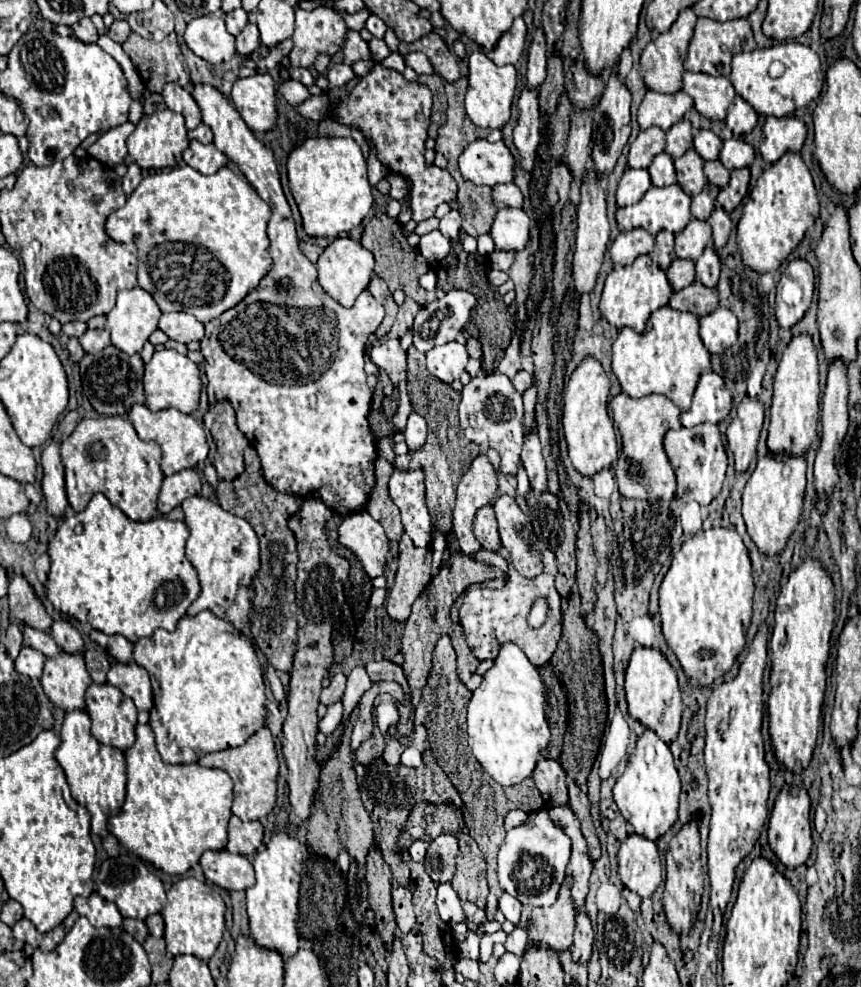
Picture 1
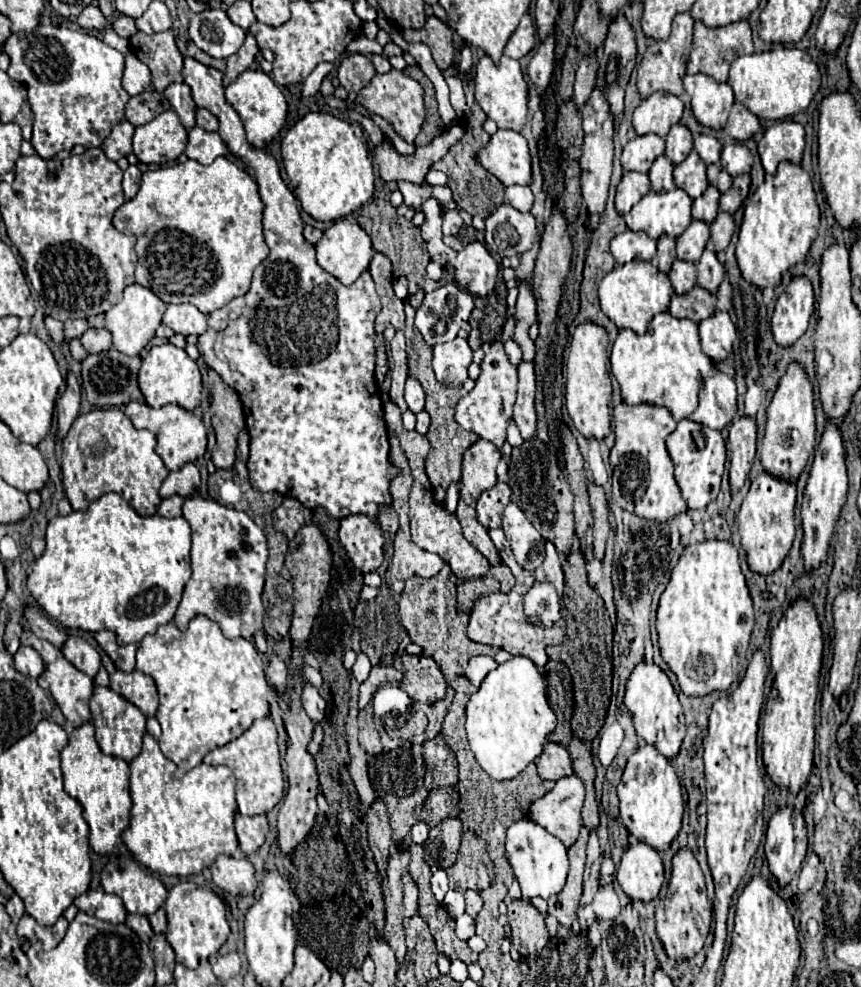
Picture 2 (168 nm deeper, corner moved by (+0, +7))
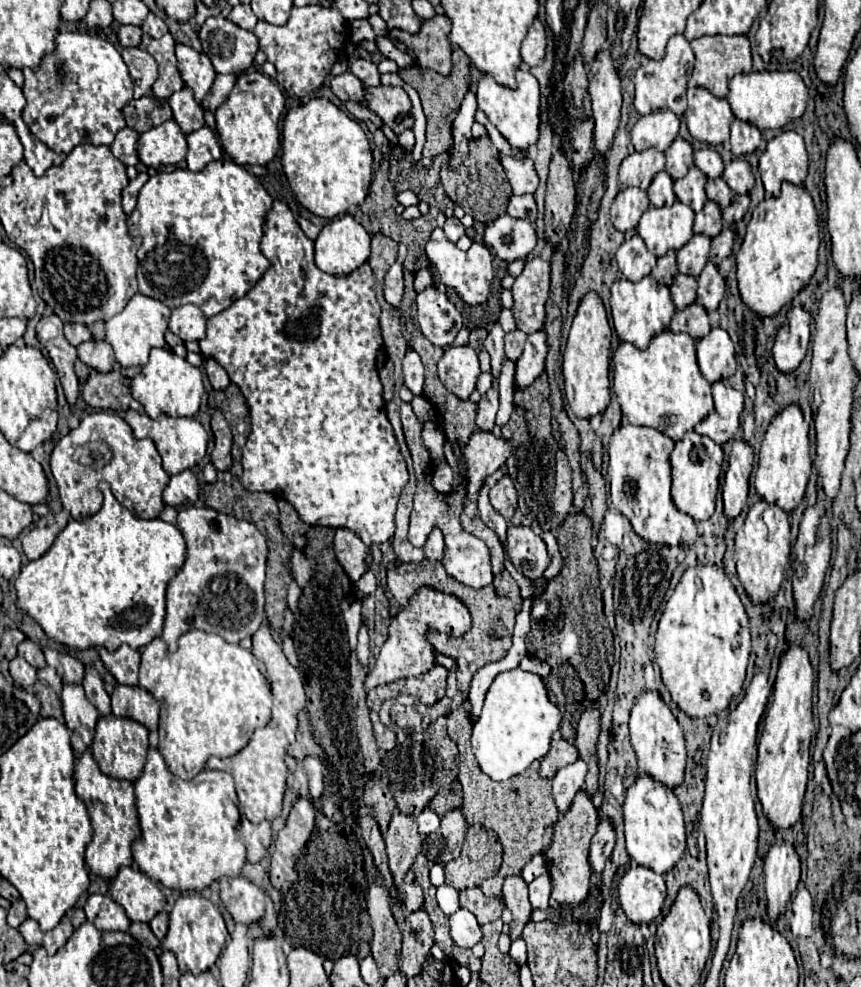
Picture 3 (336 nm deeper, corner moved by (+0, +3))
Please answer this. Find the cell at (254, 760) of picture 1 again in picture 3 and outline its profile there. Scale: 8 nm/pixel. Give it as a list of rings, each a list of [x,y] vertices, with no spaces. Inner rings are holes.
[[[263,726],[255,730],[253,738],[239,754],[231,758],[211,758],[207,762],[207,768],[223,770],[233,776],[241,812],[247,816],[249,822],[273,820],[281,814],[281,804],[285,796],[285,778],[287,778],[287,766],[285,766],[287,746],[289,740],[281,730],[277,730],[275,726]]]

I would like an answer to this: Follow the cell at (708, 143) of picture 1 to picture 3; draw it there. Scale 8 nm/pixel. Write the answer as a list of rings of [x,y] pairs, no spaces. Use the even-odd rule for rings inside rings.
[[[705,146],[705,148],[699,148],[695,152],[695,166],[707,176],[707,178],[719,178],[723,174],[723,160],[721,156],[717,154],[715,148],[711,146]]]

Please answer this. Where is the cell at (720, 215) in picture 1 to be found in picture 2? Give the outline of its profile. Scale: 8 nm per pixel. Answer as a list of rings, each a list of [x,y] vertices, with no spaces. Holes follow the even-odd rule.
[[[719,212],[717,218],[711,222],[711,240],[715,244],[715,250],[725,250],[727,244],[731,242],[731,236],[735,232],[735,224],[733,224],[733,218],[731,214],[727,212]]]

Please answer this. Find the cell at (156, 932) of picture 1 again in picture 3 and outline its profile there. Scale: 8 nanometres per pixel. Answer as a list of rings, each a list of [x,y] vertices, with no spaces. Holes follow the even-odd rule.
[[[157,914],[157,916],[149,922],[149,926],[151,926],[153,934],[155,934],[159,940],[163,940],[165,934],[167,934],[167,914]]]

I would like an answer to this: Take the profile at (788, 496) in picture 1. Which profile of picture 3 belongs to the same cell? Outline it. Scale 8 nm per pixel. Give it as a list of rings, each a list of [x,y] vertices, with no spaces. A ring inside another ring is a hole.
[[[755,502],[745,518],[743,528],[737,532],[735,536],[735,566],[737,566],[737,576],[739,582],[743,586],[743,590],[747,592],[749,600],[753,604],[765,604],[771,602],[777,592],[779,586],[785,578],[785,572],[789,568],[789,552],[791,552],[791,532],[789,532],[789,520],[787,514],[781,508],[775,508],[775,522],[777,522],[777,532],[775,536],[769,540],[767,536],[767,526],[761,520],[763,510],[767,508],[765,502]]]

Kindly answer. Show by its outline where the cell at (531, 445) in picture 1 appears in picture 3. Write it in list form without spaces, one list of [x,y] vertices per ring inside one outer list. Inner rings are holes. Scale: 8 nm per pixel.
[[[545,330],[529,334],[527,342],[525,342],[525,350],[523,350],[521,358],[517,360],[515,382],[519,386],[529,386],[543,372],[545,356],[547,356],[547,334],[545,334]]]

